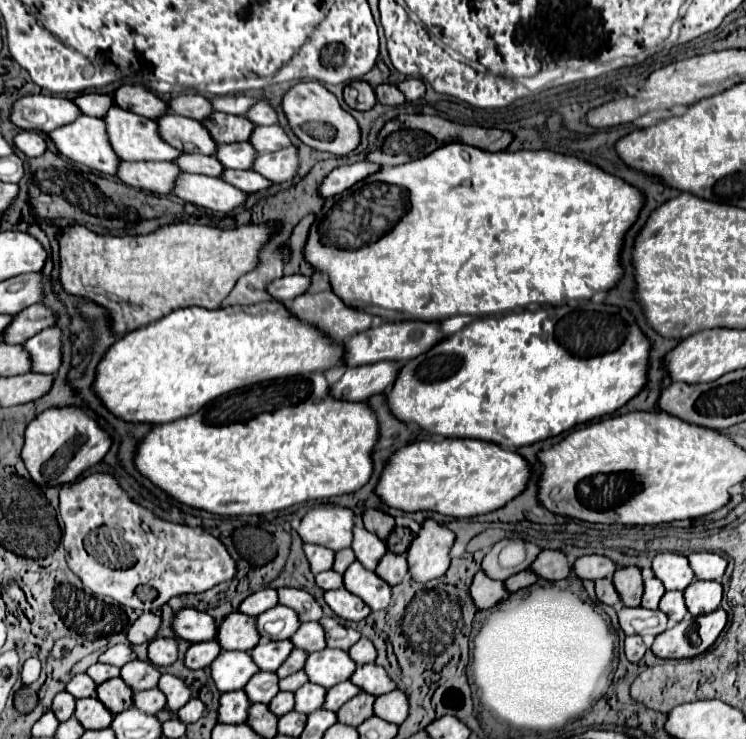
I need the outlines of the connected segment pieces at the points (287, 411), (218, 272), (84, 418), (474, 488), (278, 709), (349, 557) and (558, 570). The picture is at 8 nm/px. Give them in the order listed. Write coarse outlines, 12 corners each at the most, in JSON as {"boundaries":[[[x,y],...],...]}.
{"boundaries":[[[323,372],[153,426],[143,478],[219,516],[359,490],[377,420]],[[275,224],[57,234],[59,282],[121,336],[219,308]],[[79,408],[29,422],[21,458],[37,486],[75,482],[111,446]],[[483,440],[391,454],[389,508],[473,518],[525,488],[529,464]],[[279,692],[269,710],[283,716],[293,710],[293,692]],[[351,548],[335,552],[333,570],[343,574],[355,554]],[[541,550],[529,570],[555,582],[571,564],[559,550]]]}

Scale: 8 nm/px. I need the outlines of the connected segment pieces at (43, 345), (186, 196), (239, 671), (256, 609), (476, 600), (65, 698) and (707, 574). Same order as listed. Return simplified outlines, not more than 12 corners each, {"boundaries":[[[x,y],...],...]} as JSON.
{"boundaries":[[[59,328],[21,344],[31,372],[53,374],[61,364]],[[203,174],[177,176],[173,194],[215,212],[231,212],[245,192]],[[221,652],[211,662],[219,692],[241,690],[259,668],[247,652]],[[271,588],[247,596],[239,612],[259,616],[277,606],[277,592]],[[477,572],[469,596],[477,610],[497,606],[509,592]],[[69,692],[53,698],[51,712],[65,722],[75,712],[75,698]],[[713,552],[687,560],[697,580],[721,582],[727,560]]]}

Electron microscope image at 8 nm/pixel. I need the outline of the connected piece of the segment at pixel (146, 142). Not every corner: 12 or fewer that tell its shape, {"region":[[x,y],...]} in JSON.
{"region":[[119,106],[105,114],[119,160],[179,158],[155,120]]}

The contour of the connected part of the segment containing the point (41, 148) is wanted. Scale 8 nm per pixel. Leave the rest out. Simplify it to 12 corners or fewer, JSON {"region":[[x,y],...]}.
{"region":[[31,130],[13,138],[27,158],[41,156],[47,150],[41,134]]}

